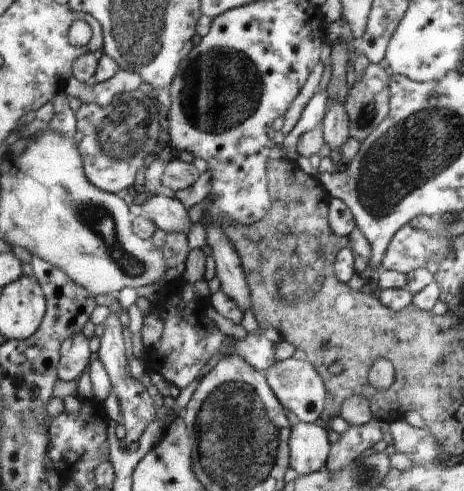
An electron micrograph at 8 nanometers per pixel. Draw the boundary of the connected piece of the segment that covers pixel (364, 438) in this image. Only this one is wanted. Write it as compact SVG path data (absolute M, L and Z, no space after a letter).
M372 417L363 426L351 426L340 436L338 442L332 444L331 457L328 458L328 473L336 475L351 461L364 454L365 450L373 448L383 440L389 432L390 422Z

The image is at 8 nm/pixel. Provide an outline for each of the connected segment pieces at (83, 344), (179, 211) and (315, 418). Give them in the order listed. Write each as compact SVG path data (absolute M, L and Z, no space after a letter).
M82 333L70 336L63 347L63 360L60 364L59 376L63 381L78 381L82 374L91 367L97 355L92 350L90 338Z
M166 194L144 196L135 200L132 211L137 216L146 216L168 235L181 233L190 235L196 222L191 211L177 198Z
M292 357L277 361L272 370L264 374L270 382L271 390L279 398L279 402L287 410L292 410L301 423L318 423L324 411L327 391L323 379L309 361L296 360Z

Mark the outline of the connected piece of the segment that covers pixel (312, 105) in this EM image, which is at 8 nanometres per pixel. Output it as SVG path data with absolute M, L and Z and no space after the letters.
M318 92L314 94L314 97L311 99L311 102L308 102L308 105L304 108L302 116L298 123L292 131L286 136L283 146L284 149L289 153L288 158L290 160L296 160L296 141L299 137L302 137L304 133L310 131L318 124L322 124L323 119L325 118L326 111L326 93Z

